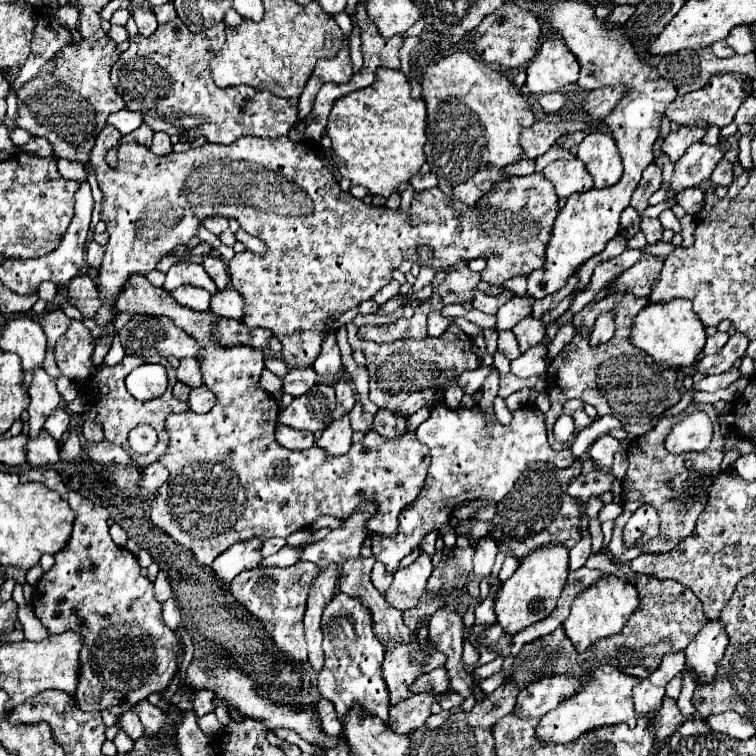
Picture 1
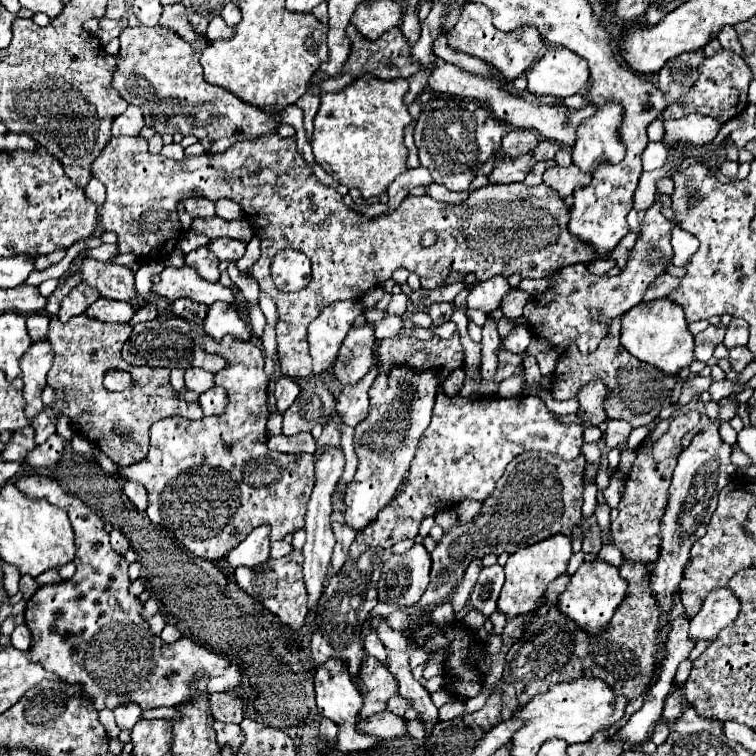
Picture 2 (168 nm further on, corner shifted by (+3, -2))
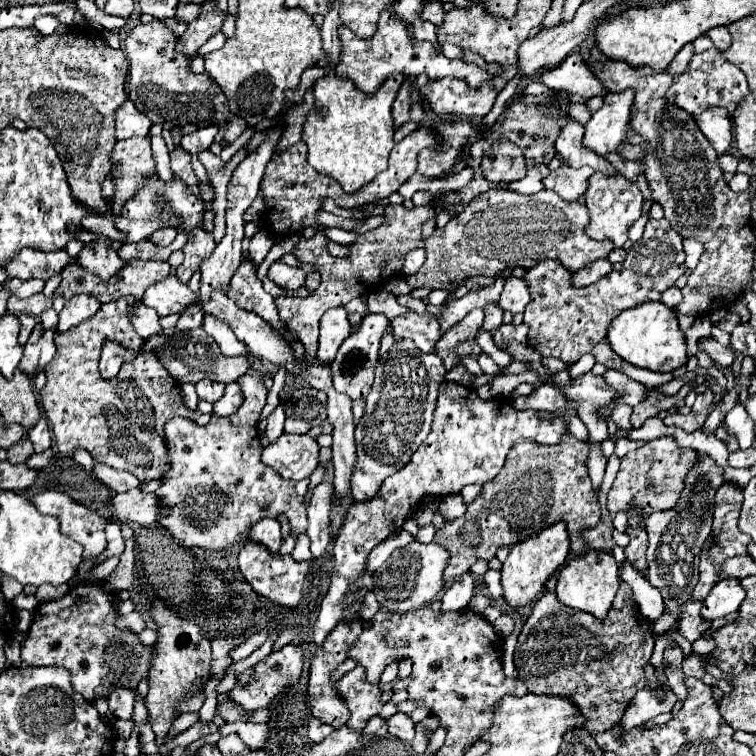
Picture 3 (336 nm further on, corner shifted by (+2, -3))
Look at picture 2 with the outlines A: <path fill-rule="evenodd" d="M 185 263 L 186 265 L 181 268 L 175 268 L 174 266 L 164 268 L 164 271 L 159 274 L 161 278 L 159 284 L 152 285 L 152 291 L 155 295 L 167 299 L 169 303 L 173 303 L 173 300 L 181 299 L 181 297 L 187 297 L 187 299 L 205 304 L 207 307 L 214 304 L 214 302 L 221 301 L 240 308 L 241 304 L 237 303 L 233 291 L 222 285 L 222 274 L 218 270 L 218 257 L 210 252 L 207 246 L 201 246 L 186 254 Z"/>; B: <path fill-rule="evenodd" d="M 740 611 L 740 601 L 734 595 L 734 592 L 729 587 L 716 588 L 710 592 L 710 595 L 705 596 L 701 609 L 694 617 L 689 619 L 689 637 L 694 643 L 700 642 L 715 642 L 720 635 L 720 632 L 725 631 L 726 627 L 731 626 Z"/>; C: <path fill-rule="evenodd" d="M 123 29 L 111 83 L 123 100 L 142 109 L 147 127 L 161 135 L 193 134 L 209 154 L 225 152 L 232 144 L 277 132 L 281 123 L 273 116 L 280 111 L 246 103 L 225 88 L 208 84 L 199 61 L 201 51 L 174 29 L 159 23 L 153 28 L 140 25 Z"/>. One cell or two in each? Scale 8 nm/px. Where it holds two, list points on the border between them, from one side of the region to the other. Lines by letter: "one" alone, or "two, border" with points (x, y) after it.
A: two, border (186, 265), (193, 267), (201, 277), (208, 281), (220, 281)
B: one
C: one

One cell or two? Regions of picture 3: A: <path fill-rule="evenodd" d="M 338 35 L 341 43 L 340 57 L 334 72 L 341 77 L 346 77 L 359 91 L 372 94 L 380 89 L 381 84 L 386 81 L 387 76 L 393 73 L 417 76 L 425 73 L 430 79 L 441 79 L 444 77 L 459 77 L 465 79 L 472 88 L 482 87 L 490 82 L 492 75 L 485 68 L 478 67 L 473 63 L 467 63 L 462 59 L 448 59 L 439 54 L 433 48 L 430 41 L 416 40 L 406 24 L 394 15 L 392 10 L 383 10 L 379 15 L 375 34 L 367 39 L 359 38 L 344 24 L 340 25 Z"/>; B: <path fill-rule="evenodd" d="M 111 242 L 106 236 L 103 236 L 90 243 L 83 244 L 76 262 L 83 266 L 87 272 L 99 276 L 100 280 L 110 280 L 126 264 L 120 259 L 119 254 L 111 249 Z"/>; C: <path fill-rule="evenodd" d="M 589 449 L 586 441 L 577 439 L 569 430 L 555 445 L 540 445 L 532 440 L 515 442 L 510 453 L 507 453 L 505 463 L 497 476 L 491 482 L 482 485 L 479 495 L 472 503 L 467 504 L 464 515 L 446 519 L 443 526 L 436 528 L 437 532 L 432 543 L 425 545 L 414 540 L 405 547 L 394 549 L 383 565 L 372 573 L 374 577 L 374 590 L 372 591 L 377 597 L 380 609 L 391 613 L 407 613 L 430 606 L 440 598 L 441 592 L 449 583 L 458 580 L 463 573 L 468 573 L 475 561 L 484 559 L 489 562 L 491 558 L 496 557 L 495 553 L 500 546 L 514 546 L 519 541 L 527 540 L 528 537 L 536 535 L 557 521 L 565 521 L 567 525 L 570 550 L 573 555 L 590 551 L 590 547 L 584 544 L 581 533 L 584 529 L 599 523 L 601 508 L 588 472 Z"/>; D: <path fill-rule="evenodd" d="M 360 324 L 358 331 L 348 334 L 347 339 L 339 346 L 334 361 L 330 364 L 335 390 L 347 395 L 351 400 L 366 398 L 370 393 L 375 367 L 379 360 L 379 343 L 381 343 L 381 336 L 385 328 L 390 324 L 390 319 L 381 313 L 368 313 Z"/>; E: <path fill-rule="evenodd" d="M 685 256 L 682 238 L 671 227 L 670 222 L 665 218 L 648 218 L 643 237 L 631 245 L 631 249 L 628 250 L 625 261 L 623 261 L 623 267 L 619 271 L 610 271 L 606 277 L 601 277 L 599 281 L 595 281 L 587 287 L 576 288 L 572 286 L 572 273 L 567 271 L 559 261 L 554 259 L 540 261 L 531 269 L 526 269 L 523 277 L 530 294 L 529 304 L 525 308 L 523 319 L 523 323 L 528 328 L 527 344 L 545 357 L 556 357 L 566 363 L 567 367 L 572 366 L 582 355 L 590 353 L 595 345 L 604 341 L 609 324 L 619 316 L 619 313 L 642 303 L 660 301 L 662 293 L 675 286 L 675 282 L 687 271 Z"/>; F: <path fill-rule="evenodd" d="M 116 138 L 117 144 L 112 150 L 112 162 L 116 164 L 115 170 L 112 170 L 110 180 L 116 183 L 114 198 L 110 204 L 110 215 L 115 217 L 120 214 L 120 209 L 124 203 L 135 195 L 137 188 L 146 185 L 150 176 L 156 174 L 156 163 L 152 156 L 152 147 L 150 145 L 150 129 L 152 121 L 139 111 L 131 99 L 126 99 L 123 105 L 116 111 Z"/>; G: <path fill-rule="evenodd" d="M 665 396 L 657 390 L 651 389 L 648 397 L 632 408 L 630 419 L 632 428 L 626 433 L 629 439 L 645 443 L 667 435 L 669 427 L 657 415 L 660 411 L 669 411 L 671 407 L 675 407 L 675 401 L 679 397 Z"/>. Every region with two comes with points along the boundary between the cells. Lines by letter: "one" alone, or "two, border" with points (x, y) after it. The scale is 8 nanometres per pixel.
A: one
B: one
C: two, border (433, 542), (440, 544), (449, 553), (449, 558), (443, 571), (443, 580), (447, 584)
D: one
E: one
F: two, border (149, 136), (141, 137), (135, 135), (118, 140)
G: two, border (656, 416), (651, 416), (638, 427), (632, 428)

